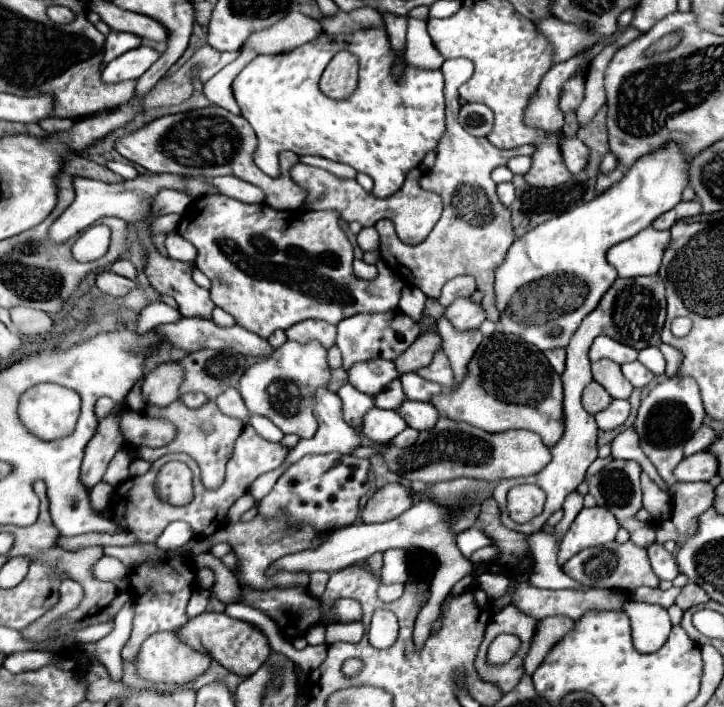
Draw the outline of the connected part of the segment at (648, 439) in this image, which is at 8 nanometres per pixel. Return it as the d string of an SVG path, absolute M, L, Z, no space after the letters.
M668 378L642 398L634 420L634 430L640 434L640 448L656 466L658 474L664 478L666 484L678 482L674 476L674 468L682 462L684 442L690 440L690 436L702 426L704 414L706 412L702 406L698 384L688 378Z

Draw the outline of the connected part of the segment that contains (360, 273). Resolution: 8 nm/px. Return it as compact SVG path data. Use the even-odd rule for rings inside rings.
M354 260L354 276L360 278L360 280L372 280L376 278L376 266L372 264L366 264L364 260Z

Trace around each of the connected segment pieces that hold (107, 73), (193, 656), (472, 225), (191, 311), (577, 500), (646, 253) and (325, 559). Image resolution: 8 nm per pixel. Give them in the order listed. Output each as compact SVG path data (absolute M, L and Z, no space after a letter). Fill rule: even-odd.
M138 46L134 50L128 50L120 58L112 60L102 70L102 80L106 84L124 82L124 80L138 80L158 58L160 58L160 54L154 48Z
M158 632L152 634L140 650L136 658L138 674L150 682L166 682L166 684L186 684L198 678L210 666L210 656L206 652L196 652L192 646L184 644L176 632Z
M456 58L456 60L446 60L440 70L446 80L444 96L446 96L448 126L438 144L436 164L426 174L422 174L420 188L438 192L442 196L442 202L444 202L442 218L438 220L434 230L426 236L426 240L416 246L408 246L400 242L394 224L389 219L378 220L374 228L380 234L380 256L396 274L400 274L406 280L406 284L420 288L430 298L438 298L442 286L448 280L460 274L474 276L476 290L484 294L480 304L486 312L486 318L492 322L498 322L498 312L494 306L494 270L504 262L504 256L514 242L514 228L510 222L508 208L500 204L496 196L496 184L492 182L490 172L496 166L504 166L512 156L518 156L518 154L532 156L536 148L520 146L512 150L500 150L492 146L488 138L470 136L458 124L461 107L458 88L472 76L474 64L470 60Z
M138 226L138 232L140 232L142 242L144 242L146 250L148 250L146 274L148 274L150 284L152 284L160 294L168 294L168 296L172 296L172 298L178 302L178 306L180 306L180 314L182 314L182 316L208 316L208 318L212 318L214 302L210 300L210 292L208 292L208 290L204 290L204 288L200 288L198 284L194 284L194 280L192 280L192 276L190 276L192 264L178 262L178 260L172 260L172 258L162 256L162 254L154 248L150 236L146 234L146 228L144 228L144 226Z
M572 492L568 498L564 501L564 518L562 518L562 522L554 528L554 532L560 536L560 540L564 538L564 534L568 532L568 528L570 528L570 524L572 524L572 520L576 518L576 514L582 510L582 502L584 502L584 496L582 494L578 494L578 492Z
M644 228L636 236L618 242L606 254L606 260L616 268L620 278L656 274L662 262L662 252L668 246L670 232Z
M424 500L424 502L414 504L410 510L406 510L398 518L382 522L382 524L350 524L346 528L338 528L338 530L330 532L326 536L326 540L316 548L294 552L294 554L278 558L276 562L270 564L270 568L266 570L266 576L274 576L278 572L308 572L308 574L312 574L312 572L318 572L318 570L332 574L332 572L338 572L346 566L358 564L358 562L370 558L376 552L386 552L390 548L408 550L408 548L416 546L420 550L430 550L438 558L438 570L436 570L436 576L430 582L432 596L420 610L415 620L413 639L417 648L420 649L430 635L431 624L438 617L442 600L450 594L452 586L462 576L472 572L472 562L468 562L456 546L456 540L454 540L452 530L450 530L450 520L452 520L452 512L448 512L448 508L440 508L438 504L432 504L430 500Z

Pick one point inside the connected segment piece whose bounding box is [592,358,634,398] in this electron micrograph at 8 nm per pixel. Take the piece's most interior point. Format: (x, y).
(605, 372)

